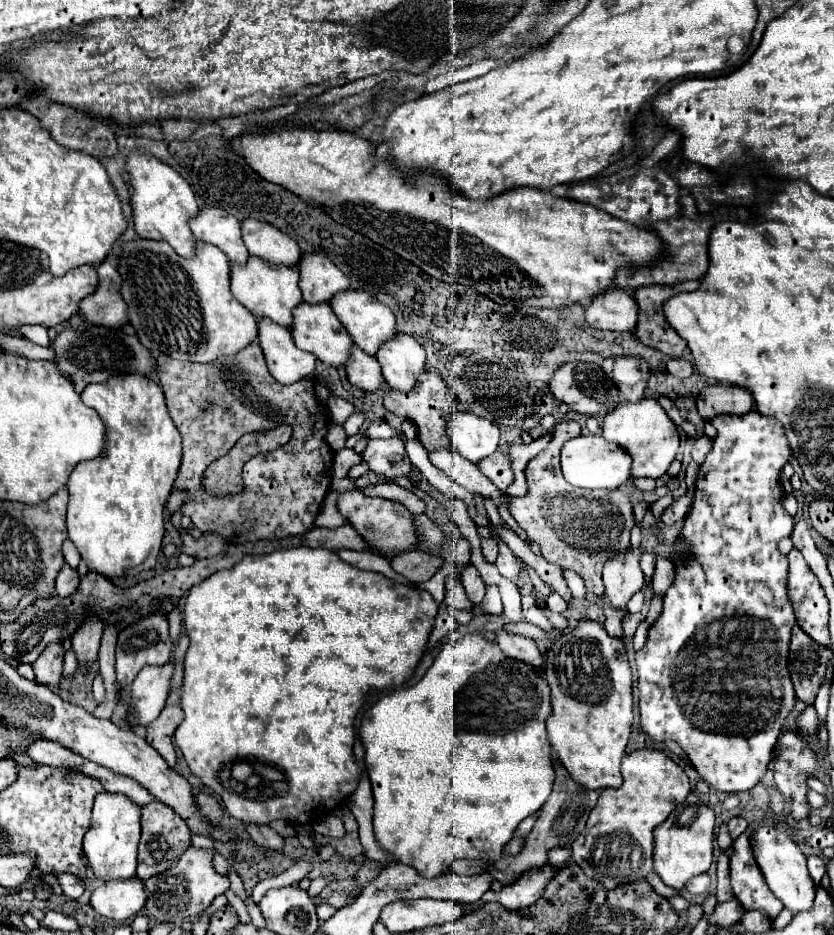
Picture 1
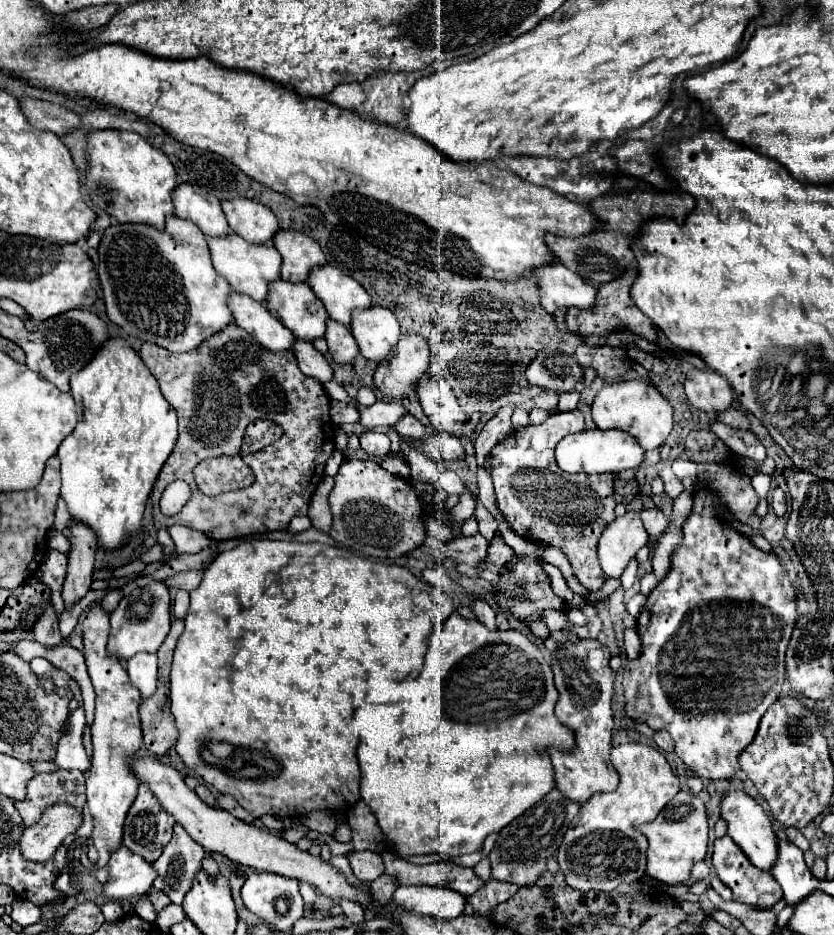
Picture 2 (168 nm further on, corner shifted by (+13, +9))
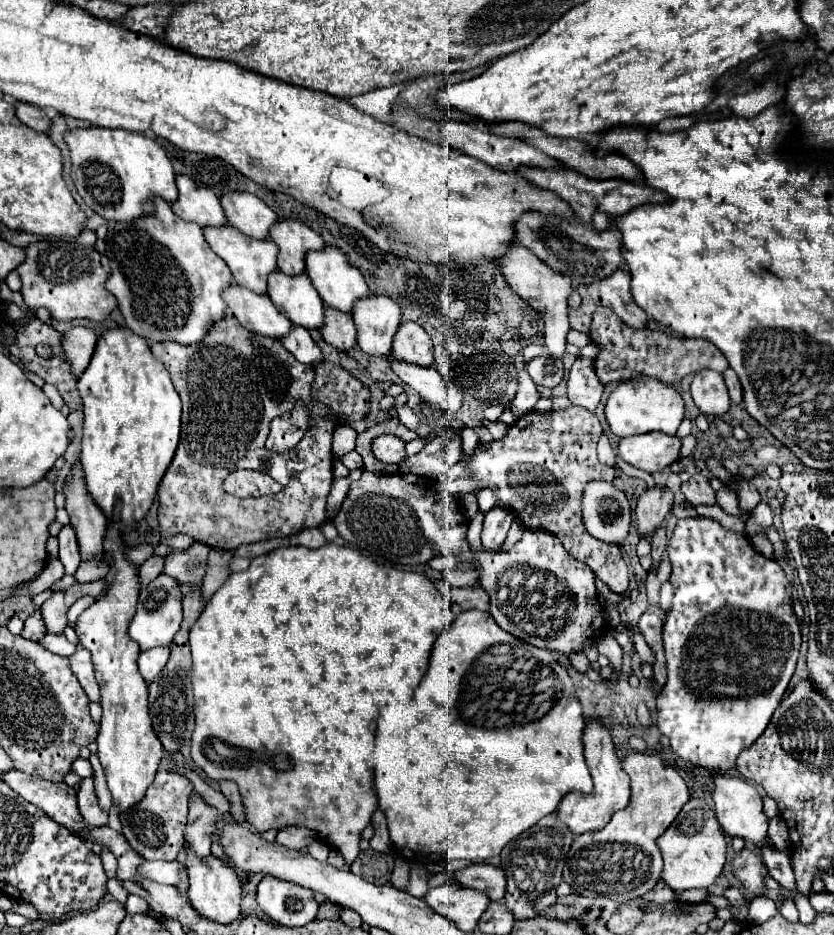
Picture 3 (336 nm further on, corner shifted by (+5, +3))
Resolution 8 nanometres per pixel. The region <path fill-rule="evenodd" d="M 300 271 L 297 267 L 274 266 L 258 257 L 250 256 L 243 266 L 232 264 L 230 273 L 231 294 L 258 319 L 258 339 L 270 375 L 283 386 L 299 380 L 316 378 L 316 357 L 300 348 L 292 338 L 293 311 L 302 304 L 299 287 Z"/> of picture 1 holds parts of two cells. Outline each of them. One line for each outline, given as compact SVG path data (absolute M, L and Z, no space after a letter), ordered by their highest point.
M250 256L243 266L232 264L230 273L232 296L258 320L268 318L287 330L294 325L294 308L303 301L299 281L300 271L297 267L274 266L254 256Z
M258 320L258 339L270 375L283 386L299 380L316 378L316 357L300 348L292 338L291 330L273 320Z

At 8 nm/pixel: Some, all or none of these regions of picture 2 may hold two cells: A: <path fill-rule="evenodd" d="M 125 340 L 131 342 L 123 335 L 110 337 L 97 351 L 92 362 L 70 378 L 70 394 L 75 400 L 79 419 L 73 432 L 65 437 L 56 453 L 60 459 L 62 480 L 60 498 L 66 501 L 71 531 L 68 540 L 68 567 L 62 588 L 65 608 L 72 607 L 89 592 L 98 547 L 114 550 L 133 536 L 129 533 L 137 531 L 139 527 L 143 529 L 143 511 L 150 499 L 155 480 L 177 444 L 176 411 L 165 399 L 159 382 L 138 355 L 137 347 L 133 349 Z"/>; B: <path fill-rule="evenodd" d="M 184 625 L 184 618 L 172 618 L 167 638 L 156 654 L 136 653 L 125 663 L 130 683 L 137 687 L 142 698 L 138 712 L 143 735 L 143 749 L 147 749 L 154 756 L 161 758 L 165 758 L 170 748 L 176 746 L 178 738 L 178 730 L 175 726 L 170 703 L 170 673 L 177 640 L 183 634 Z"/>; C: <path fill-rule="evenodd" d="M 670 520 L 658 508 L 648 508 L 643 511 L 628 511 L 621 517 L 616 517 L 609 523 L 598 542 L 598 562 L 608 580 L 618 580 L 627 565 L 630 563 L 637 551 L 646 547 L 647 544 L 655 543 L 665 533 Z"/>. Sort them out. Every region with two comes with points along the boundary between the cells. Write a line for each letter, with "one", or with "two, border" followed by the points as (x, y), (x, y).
A: two, border (70, 518), (82, 521), (96, 535), (99, 545)
B: two, border (156, 654), (157, 675), (155, 690), (151, 695), (142, 699)
C: two, border (640, 512), (640, 518), (651, 542)

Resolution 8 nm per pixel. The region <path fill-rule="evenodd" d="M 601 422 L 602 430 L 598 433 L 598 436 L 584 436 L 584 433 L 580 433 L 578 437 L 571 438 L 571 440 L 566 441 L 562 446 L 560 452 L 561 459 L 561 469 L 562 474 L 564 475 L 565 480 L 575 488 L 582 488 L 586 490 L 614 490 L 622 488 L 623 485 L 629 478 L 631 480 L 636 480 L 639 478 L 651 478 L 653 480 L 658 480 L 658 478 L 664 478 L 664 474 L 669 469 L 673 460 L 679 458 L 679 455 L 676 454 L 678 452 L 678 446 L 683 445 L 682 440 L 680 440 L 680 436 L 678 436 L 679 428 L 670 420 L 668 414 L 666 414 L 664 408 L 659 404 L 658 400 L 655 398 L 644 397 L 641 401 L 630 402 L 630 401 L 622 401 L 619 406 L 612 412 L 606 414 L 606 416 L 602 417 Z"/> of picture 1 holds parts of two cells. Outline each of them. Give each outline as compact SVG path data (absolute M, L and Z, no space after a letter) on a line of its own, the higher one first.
M644 397L641 401L636 402L622 401L614 411L602 417L601 422L604 422L604 424L602 424L602 430L604 430L604 432L600 431L603 438L625 448L626 452L631 456L632 464L629 477L631 480L639 478L651 478L653 480L658 480L658 478L663 479L664 474L666 474L673 460L679 458L676 452L678 452L678 446L683 445L680 436L678 436L679 428L670 420L664 408L662 408L655 398Z
M584 436L571 438L562 446L560 452L561 469L565 480L575 488L586 490L614 490L622 488L630 477L632 458L625 448L611 443L598 436Z

